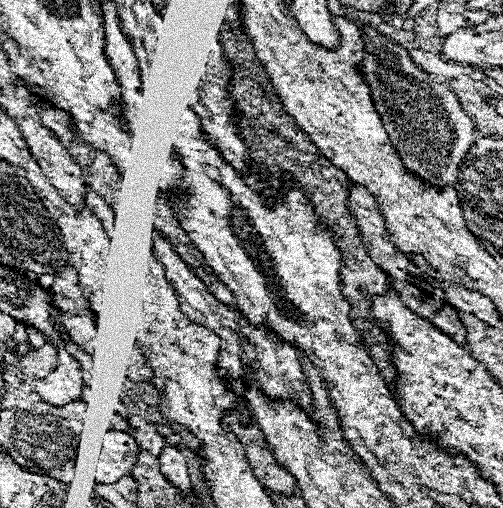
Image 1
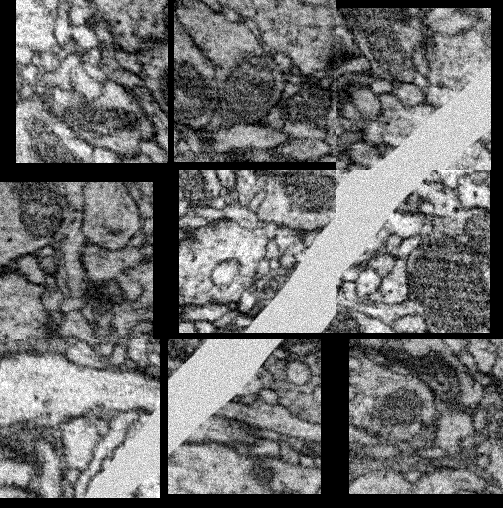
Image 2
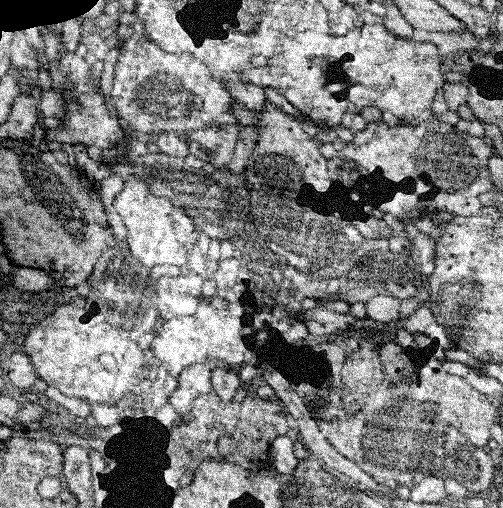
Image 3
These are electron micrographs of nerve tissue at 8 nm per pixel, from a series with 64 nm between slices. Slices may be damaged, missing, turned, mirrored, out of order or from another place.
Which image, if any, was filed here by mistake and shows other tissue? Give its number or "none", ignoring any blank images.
1

